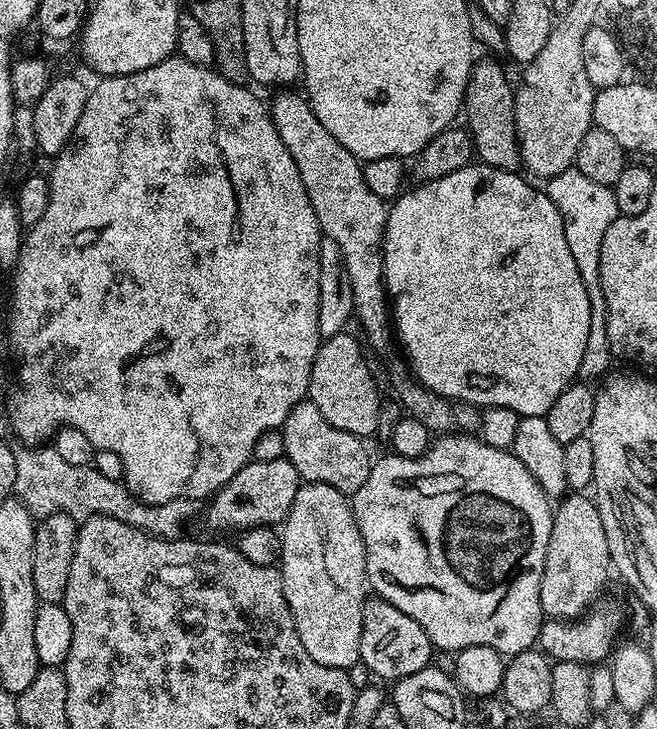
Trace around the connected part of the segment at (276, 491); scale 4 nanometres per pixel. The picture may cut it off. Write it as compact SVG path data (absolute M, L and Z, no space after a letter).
M253 458L211 497L207 505L208 524L220 532L228 532L231 528L247 530L283 525L301 485L298 470L294 470L286 458L274 462L262 462Z

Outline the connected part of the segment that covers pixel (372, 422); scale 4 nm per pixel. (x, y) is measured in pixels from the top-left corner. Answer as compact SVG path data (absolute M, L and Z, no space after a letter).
M342 331L337 336L327 337L321 343L318 354L314 358L314 366L310 370L310 386L307 399L322 410L322 418L330 422L330 426L338 426L338 430L346 430L361 438L368 438L380 427L378 414L382 393L376 389L376 380L372 377L372 368L354 337Z

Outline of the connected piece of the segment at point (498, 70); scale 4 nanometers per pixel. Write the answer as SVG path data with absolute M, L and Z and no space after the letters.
M477 59L472 66L472 76L468 79L466 94L464 95L463 115L468 115L466 127L472 134L474 156L479 163L489 164L491 168L501 168L507 172L515 172L521 167L520 147L516 137L516 123L514 122L514 106L516 94L514 84L508 81L504 68L499 59Z

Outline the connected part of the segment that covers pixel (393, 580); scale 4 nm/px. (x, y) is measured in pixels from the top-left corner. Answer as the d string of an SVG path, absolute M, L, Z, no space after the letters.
M476 434L441 435L433 439L418 458L387 455L381 460L371 461L366 482L362 482L362 486L358 486L358 490L350 496L353 516L365 544L365 570L371 591L379 599L390 602L390 606L398 606L402 614L410 614L410 618L414 618L414 622L418 622L418 626L426 630L433 649L440 651L441 648L444 652L455 654L466 646L490 646L505 658L529 651L539 641L540 628L546 619L542 610L540 587L546 562L546 546L550 546L554 511L549 496L542 490L542 486L538 486L538 482L534 482L534 474L530 474L530 470L526 470L526 466L522 466L522 462L509 449L487 445Z

